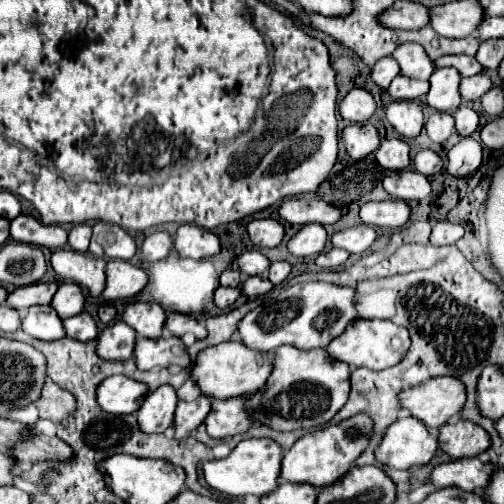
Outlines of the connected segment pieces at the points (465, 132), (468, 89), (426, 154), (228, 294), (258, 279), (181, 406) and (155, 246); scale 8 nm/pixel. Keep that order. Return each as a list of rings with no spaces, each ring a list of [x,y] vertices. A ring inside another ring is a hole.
[[[460,107],[454,119],[456,119],[456,133],[460,133],[462,137],[468,137],[478,129],[478,113],[470,107]]]
[[[478,73],[478,75],[466,77],[460,81],[460,97],[466,103],[480,99],[490,89],[492,89],[492,83],[490,83],[490,77],[486,73]]]
[[[422,149],[416,157],[414,157],[414,169],[426,177],[432,177],[436,173],[440,173],[444,167],[442,159],[438,157],[438,153],[434,153],[432,149]]]
[[[218,287],[214,293],[214,305],[218,309],[224,309],[228,305],[232,305],[236,299],[240,297],[240,289],[232,289],[232,287]]]
[[[254,275],[254,277],[246,277],[242,283],[242,293],[246,297],[260,297],[266,295],[272,289],[272,283],[268,281],[266,275]]]
[[[198,397],[192,403],[180,401],[174,413],[174,439],[186,439],[198,425],[202,425],[210,405],[212,399],[208,397]]]
[[[154,231],[142,241],[142,255],[146,261],[160,261],[172,249],[172,237],[166,231]]]

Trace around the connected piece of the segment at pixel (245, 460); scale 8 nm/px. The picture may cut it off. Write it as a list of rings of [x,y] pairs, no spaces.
[[[244,439],[232,449],[228,457],[206,461],[202,465],[202,473],[208,487],[212,487],[222,495],[228,495],[234,499],[240,499],[246,495],[262,497],[264,493],[270,493],[272,489],[278,487],[280,461],[282,461],[282,449],[272,439]]]

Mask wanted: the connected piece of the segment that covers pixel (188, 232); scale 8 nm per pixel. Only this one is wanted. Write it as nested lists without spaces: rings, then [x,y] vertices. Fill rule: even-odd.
[[[180,225],[174,237],[174,247],[180,257],[192,257],[196,261],[212,257],[222,249],[218,237],[208,229],[200,229],[198,225]]]

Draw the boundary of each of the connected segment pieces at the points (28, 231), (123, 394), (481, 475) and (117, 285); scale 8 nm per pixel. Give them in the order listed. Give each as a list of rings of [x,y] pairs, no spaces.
[[[18,215],[10,221],[10,237],[20,243],[30,243],[48,249],[60,249],[68,241],[68,233],[60,225],[42,225],[32,215]]]
[[[112,375],[98,385],[96,401],[98,401],[98,407],[104,409],[106,413],[130,415],[130,413],[136,413],[146,393],[148,389],[144,389],[144,383],[132,381],[124,375]]]
[[[478,457],[456,459],[450,463],[436,465],[428,477],[436,489],[458,487],[462,491],[478,491],[486,485],[488,477],[496,471],[496,467],[480,461]]]
[[[110,259],[106,263],[106,287],[100,297],[106,301],[132,299],[146,287],[146,283],[148,275],[144,269],[134,267],[128,261]]]

